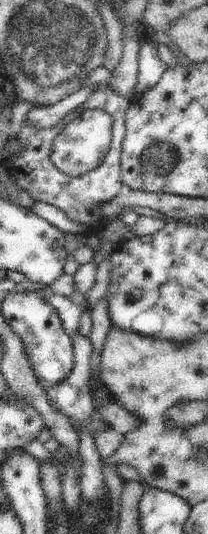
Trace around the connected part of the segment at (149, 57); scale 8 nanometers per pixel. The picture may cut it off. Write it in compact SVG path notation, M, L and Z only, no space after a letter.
M142 42L142 47L138 55L138 83L134 89L135 98L142 96L146 91L158 83L160 77L164 75L167 66L158 56L157 45L154 42Z

